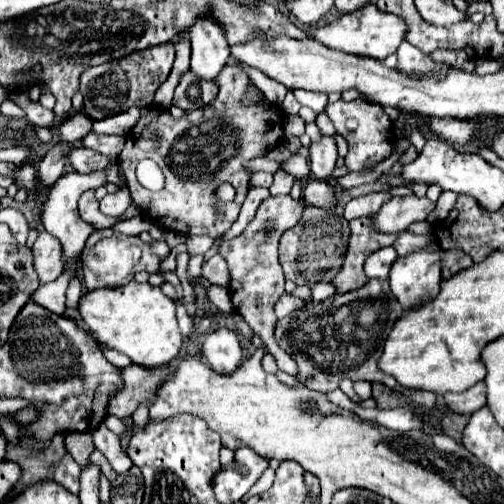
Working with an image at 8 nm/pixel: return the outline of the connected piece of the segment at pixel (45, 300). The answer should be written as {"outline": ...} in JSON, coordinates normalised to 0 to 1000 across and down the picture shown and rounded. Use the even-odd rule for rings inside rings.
{"outline":[[[129,524],[121,550],[113,550],[105,562],[89,562],[81,565],[69,581],[65,581],[65,597],[89,613],[97,613],[101,621],[125,625],[129,621],[129,573],[143,552],[149,524]]]}

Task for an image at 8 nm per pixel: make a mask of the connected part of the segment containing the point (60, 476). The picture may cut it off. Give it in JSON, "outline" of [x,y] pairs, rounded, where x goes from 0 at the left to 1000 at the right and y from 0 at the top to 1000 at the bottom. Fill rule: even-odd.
{"outline":[[[133,899],[125,907],[125,915],[117,919],[117,927],[109,931],[105,950],[125,962],[137,978],[157,982],[157,938],[161,938],[161,923],[145,915],[145,907]]]}

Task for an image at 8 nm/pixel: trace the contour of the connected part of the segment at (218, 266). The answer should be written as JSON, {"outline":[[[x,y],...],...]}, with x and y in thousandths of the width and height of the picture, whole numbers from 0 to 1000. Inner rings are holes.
{"outline":[[[427,502],[419,506],[407,526],[403,526],[403,546],[415,562],[431,562],[431,565],[442,565],[442,569],[454,569],[454,538],[450,538],[450,522],[446,514]]]}

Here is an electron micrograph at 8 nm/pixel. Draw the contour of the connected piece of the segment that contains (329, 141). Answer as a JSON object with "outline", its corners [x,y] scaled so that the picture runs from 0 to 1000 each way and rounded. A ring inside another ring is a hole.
{"outline":[[[641,268],[637,284],[621,284],[613,296],[613,331],[625,355],[653,355],[657,339],[665,335],[669,319],[669,292],[661,272]]]}

